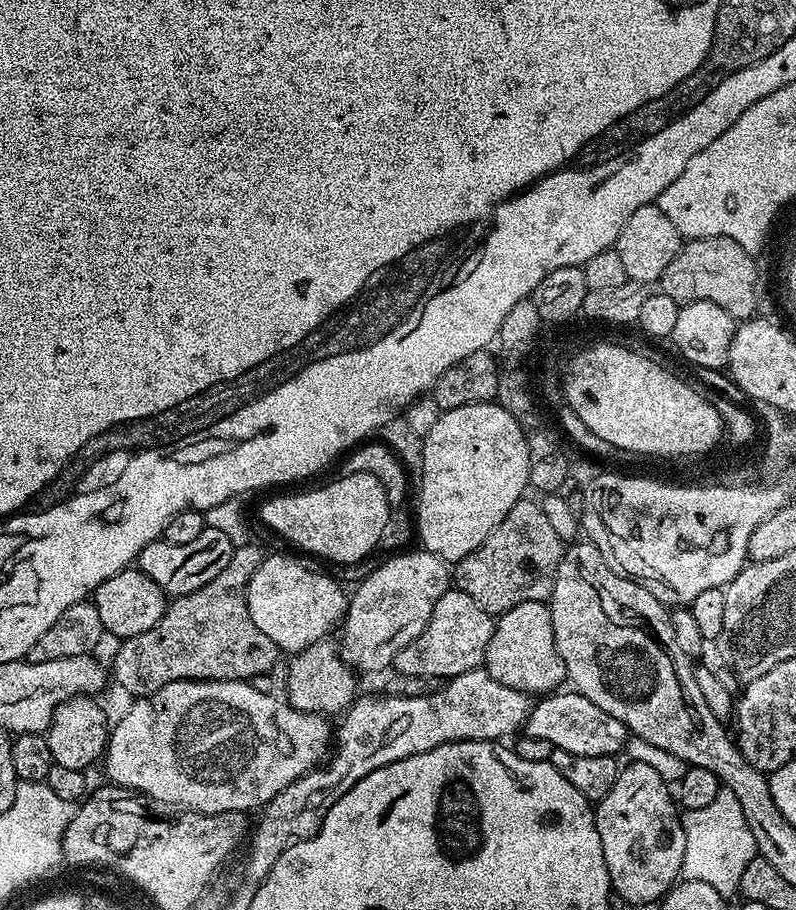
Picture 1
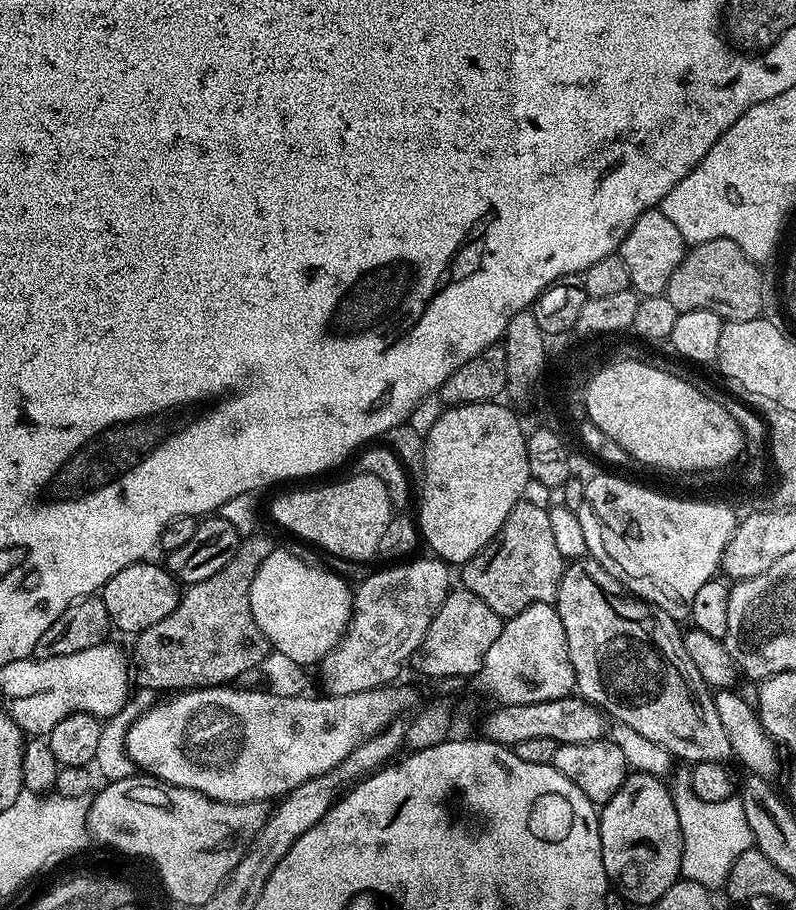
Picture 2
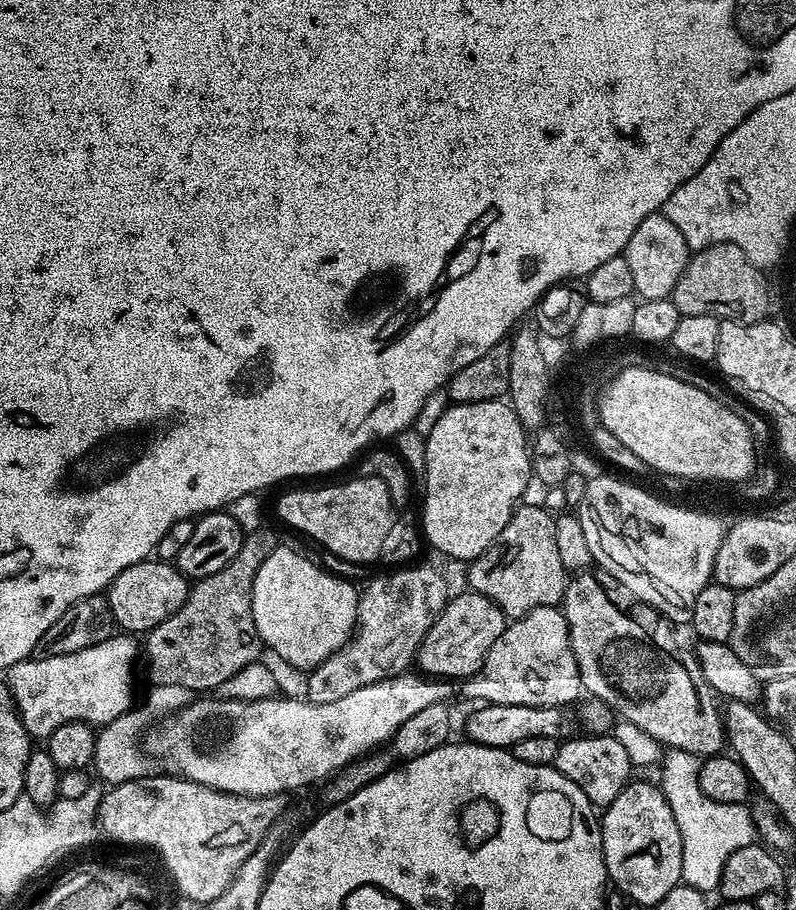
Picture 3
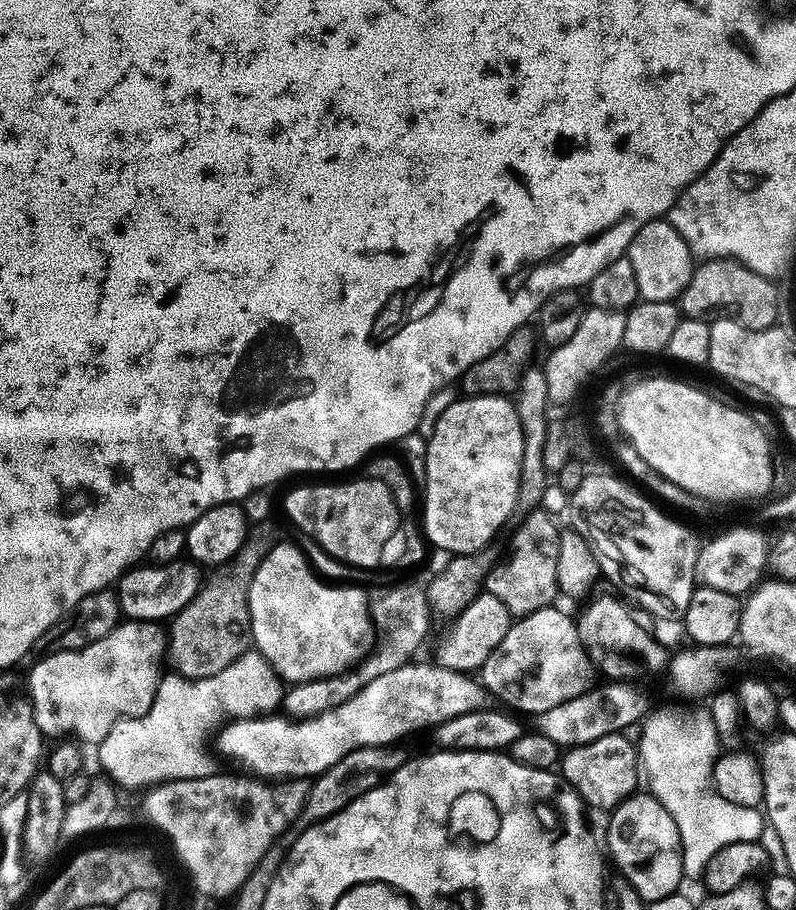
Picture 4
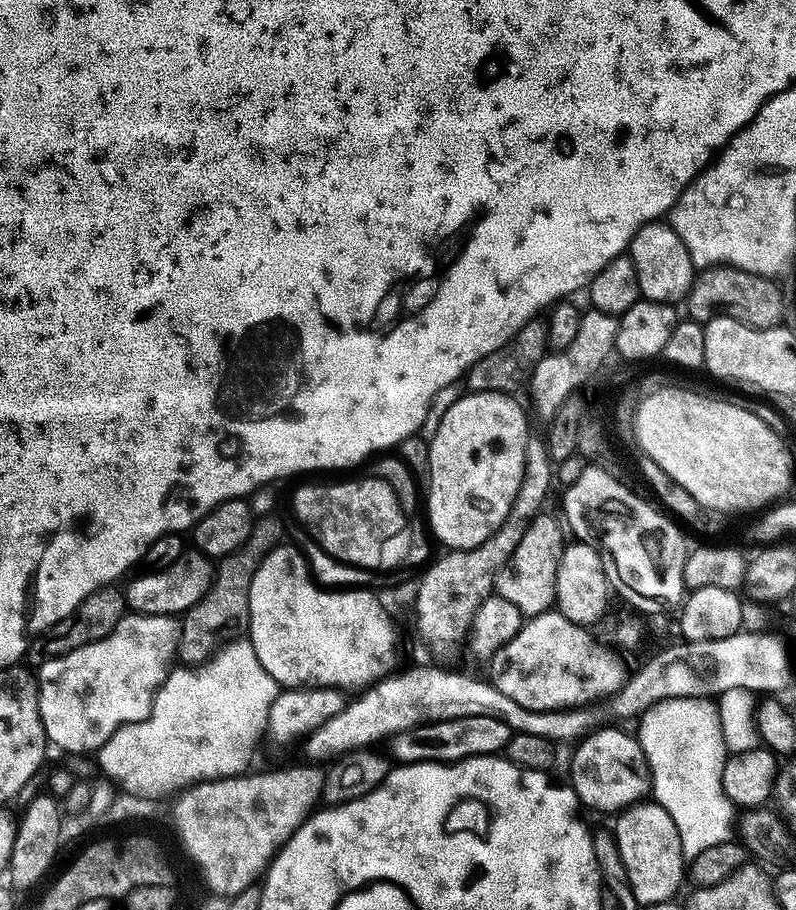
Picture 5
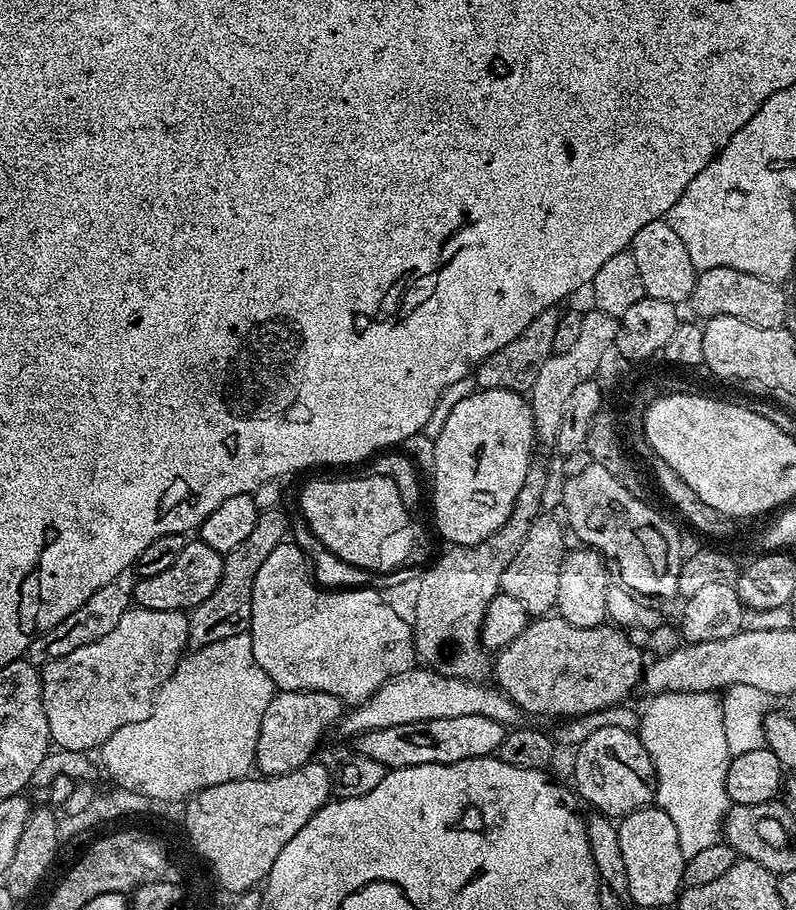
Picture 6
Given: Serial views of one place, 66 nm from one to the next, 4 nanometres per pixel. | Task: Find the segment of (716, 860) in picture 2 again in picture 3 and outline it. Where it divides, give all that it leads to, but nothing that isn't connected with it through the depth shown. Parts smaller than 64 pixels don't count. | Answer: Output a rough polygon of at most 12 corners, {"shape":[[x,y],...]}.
{"shape":[[665,751],[658,784],[682,834],[681,881],[715,893],[757,843],[744,804],[706,798],[700,760]]}

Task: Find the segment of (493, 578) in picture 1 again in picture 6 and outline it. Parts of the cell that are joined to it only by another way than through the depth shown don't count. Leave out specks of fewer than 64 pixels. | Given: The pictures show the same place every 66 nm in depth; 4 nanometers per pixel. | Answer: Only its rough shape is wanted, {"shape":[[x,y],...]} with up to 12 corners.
{"shape":[[535,516],[500,591],[529,617],[556,607],[566,555],[554,517]]}

